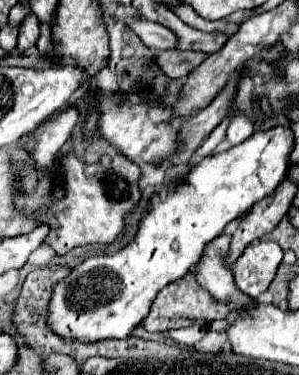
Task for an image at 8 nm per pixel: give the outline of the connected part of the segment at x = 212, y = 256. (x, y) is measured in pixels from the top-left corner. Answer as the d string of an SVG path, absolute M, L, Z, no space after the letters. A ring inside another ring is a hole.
M222 233L218 237L214 237L202 253L202 259L198 263L198 271L196 271L196 281L210 291L212 297L216 299L226 299L230 297L230 309L236 311L236 307L246 309L250 305L250 297L242 295L242 291L238 291L232 271L228 271L228 267L224 265L224 257L226 251L230 247L230 235Z

